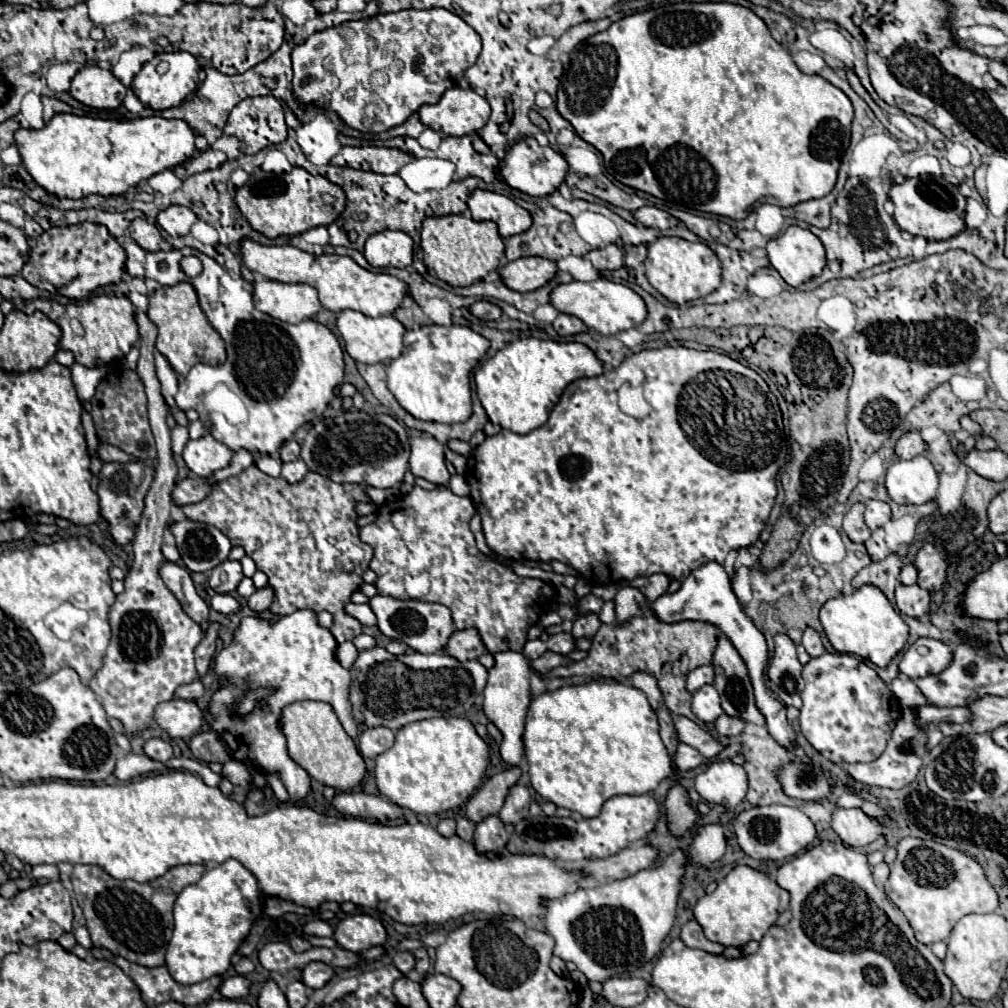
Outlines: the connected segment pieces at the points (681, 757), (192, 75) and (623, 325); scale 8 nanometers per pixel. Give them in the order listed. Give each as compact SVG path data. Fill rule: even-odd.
M677 743L673 759L675 759L675 765L679 771L691 771L703 763L703 757L699 757L699 753L695 753L695 749L691 749L689 745L683 745L683 743Z
M185 51L159 53L149 63L145 63L143 69L135 75L135 79L131 83L131 89L143 105L151 107L153 111L163 111L163 109L179 105L183 101L183 97L191 95L197 89L197 85L199 85L197 75L199 75L199 65L197 65L197 59L191 57L191 53L185 53ZM163 61L169 65L169 69L165 73L157 73L157 65L163 63Z
M597 279L589 283L561 283L551 291L551 305L559 313L579 317L587 327L595 329L601 335L617 335L623 329L639 327L647 317L647 307L633 289L607 279Z

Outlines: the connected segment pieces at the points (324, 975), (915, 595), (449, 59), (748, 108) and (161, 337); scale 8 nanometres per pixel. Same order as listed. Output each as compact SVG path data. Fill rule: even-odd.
M307 963L303 967L301 981L311 989L321 989L323 985L327 985L333 979L333 975L335 975L333 967L325 965L325 963Z
M899 585L899 589L895 589L895 599L903 615L919 619L925 613L929 613L929 591L925 591L919 585L909 585L909 587Z
M403 9L361 21L347 21L313 33L303 45L297 45L291 51L293 95L301 107L315 105L337 113L351 129L363 133L383 133L405 123L421 105L437 103L447 89L457 85L465 71L477 61L479 53L481 37L459 15L447 9Z
M675 3L661 9L627 15L615 21L607 31L579 43L563 61L563 77L557 91L557 111L565 117L577 135L601 151L605 169L623 185L645 191L657 199L671 201L687 211L703 211L731 219L745 219L751 205L763 197L774 197L779 207L793 207L801 201L825 197L837 179L839 161L849 147L853 107L847 95L819 75L807 75L797 69L791 55L771 37L763 19L751 9L733 3Z
M177 283L173 287L161 287L149 297L149 311L147 317L157 325L157 351L167 357L171 367L177 375L187 375L189 369L197 363L207 365L221 365L225 361L225 345L219 333L209 325L207 317L203 315L197 293L191 283Z

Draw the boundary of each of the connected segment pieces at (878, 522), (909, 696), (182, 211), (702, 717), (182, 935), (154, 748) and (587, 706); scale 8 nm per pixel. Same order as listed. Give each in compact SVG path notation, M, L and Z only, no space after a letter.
M867 501L867 511L865 511L865 525L875 531L879 527L883 527L889 519L891 519L891 509L887 503L883 501Z
M895 677L895 679L891 681L891 689L893 689L895 697L899 699L899 703L901 703L903 707L927 705L927 699L923 697L923 693L919 693L919 689L917 689L909 679Z
M173 205L167 207L165 211L159 213L157 223L171 235L171 237L181 237L187 235L191 225L197 221L197 215L189 209L189 207L181 207L181 205Z
M703 685L691 701L691 709L695 717L703 723L713 723L719 715L723 715L723 709L719 705L719 695L713 685Z
M227 859L211 871L205 871L197 883L187 885L177 895L173 905L173 937L165 955L171 977L181 985L193 985L207 977L223 975L231 965L233 953L261 913L257 879L239 861Z
M147 739L145 745L143 745L143 753L147 757L151 757L153 761L161 761L161 763L167 763L171 757L173 757L173 749L167 741L163 739Z
M593 679L583 685L565 685L533 697L527 709L523 747L533 789L545 801L577 811L583 817L597 817L603 803L615 795L651 793L675 771L667 747L659 737L657 715L651 709L645 693L619 681Z

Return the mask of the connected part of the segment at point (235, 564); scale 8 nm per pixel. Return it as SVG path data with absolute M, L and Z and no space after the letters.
M223 561L219 563L209 577L209 585L215 593L233 593L239 585L239 581L243 579L243 571L241 571L241 563L239 561Z

